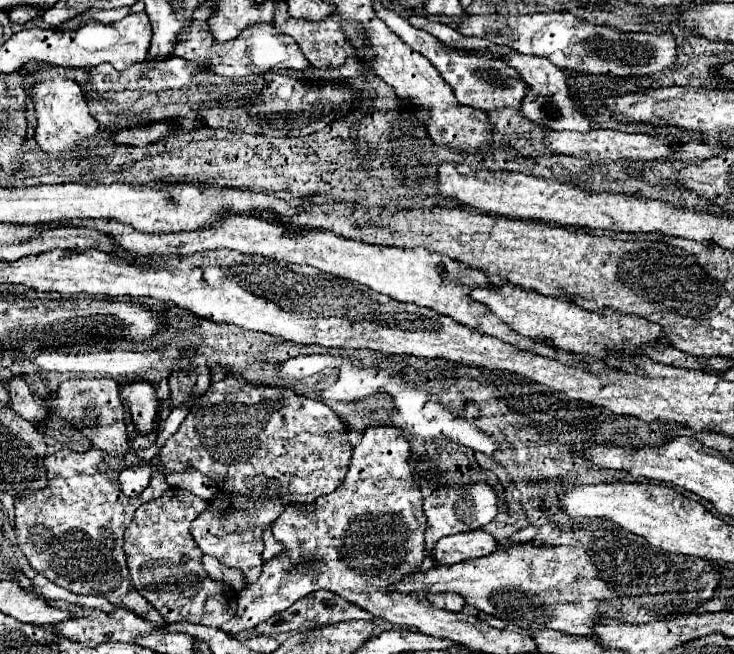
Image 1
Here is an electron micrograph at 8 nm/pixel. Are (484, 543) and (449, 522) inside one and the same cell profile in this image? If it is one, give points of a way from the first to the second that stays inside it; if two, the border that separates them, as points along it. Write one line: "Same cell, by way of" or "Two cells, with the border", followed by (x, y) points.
Two cells, with the border (432, 562), (434, 560), (434, 548), (439, 539), (449, 535), (456, 535), (460, 532), (476, 531), (483, 528)

